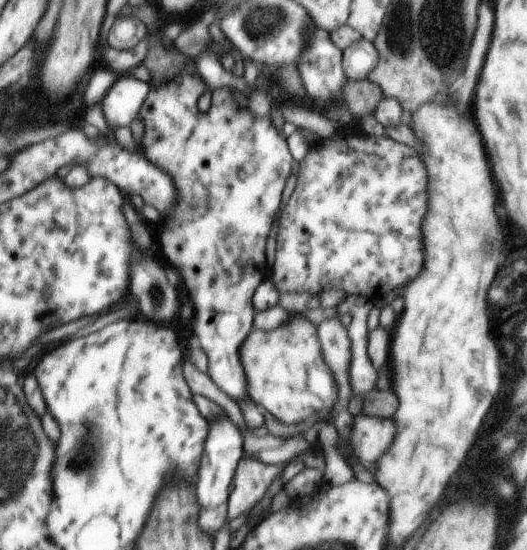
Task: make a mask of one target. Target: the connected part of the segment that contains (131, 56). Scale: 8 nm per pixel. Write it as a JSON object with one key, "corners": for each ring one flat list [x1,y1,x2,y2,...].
{"corners":[[147,37,130,50,120,50,109,46,104,49,104,63,112,72,119,75,131,73,138,65,141,65,149,55,149,39]]}

